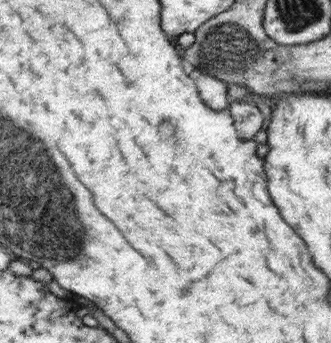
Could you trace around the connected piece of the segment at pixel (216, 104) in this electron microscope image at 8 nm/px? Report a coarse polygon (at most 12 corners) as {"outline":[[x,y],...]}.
{"outline":[[192,69],[202,101],[212,110],[229,106],[226,84],[212,74]]}

